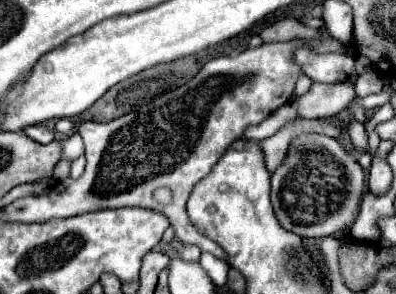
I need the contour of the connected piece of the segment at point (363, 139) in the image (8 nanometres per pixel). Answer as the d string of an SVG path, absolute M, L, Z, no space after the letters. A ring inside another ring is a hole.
M352 120L352 122L348 124L346 132L348 132L348 136L350 136L350 140L352 140L352 144L354 144L356 148L360 148L360 150L366 150L366 148L368 148L368 132L366 132L366 128L364 128L362 122Z

